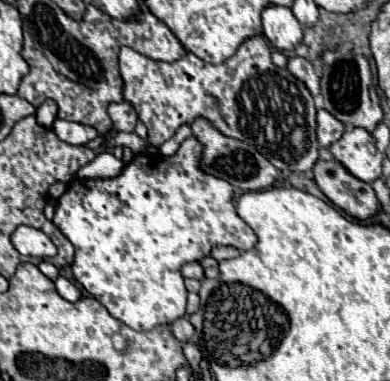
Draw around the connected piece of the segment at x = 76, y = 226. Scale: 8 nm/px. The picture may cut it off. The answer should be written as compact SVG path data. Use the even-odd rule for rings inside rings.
M191 136L187 140L183 140L183 144L179 146L177 154L167 158L167 156L161 156L161 154L141 154L137 158L133 158L119 176L115 178L109 178L109 180L75 180L67 186L67 192L59 198L57 202L57 210L55 210L55 218L53 218L53 224L61 230L61 234L73 244L75 248L75 258L73 258L73 264L71 264L71 272L73 272L73 278L77 282L81 282L81 286L97 296L97 300L109 310L111 316L115 316L117 320L125 322L127 326L131 326L133 330L151 330L153 326L159 326L159 324L171 324L173 320L185 316L185 304L187 304L187 290L185 290L185 284L183 284L183 278L181 278L181 266L187 264L187 262L197 262L205 256L209 256L211 248L213 246L233 246L233 248L239 248L239 250L249 250L257 244L257 236L253 234L253 230L239 218L235 206L233 206L233 186L225 180L219 180L219 178L213 178L205 172L201 172L197 168L197 162L199 162L199 154L201 154L201 144Z

